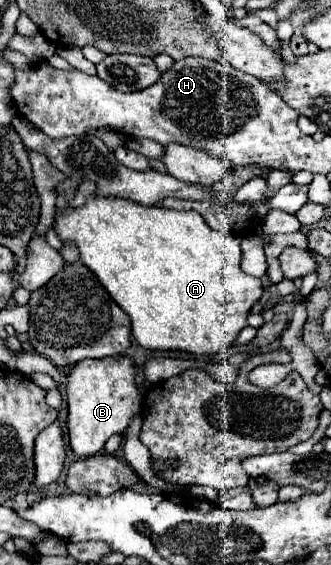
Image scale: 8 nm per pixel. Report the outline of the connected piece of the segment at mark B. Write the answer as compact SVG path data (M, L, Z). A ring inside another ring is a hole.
M129 358L81 360L67 374L67 430L71 450L79 458L95 456L113 434L123 434L139 410L141 394L135 386L135 368Z

